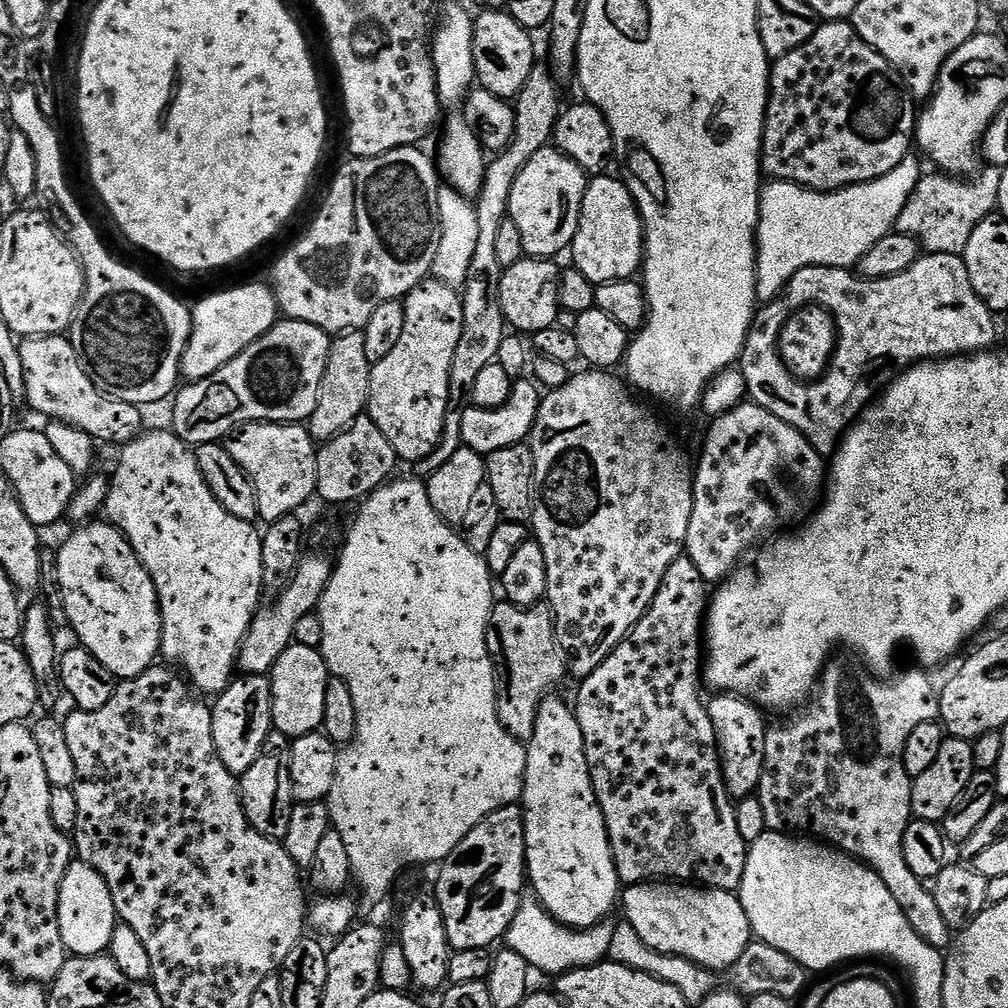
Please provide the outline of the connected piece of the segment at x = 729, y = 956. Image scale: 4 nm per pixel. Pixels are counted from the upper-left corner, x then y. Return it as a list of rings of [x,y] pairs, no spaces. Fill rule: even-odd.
[[[692,882],[630,884],[622,892],[622,912],[623,908],[623,919],[628,921],[651,950],[660,951],[664,955],[680,956],[711,970],[732,970],[740,962],[748,944],[754,940],[750,918],[746,918],[746,910],[742,910],[742,902],[736,892],[705,888]]]

